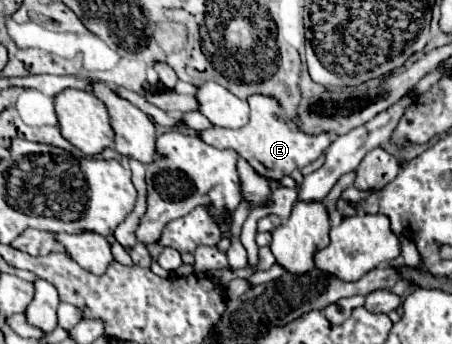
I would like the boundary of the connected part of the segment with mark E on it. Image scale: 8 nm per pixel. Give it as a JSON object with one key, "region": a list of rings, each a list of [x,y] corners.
{"region":[[[256,94],[256,96],[248,98],[248,104],[250,104],[250,120],[244,128],[238,128],[238,130],[210,128],[210,130],[204,130],[200,136],[206,144],[210,144],[214,148],[236,150],[264,178],[280,182],[282,176],[292,174],[296,168],[304,168],[304,166],[312,164],[332,144],[330,134],[306,136],[306,134],[298,132],[296,126],[282,116],[282,108],[274,98]]]}

